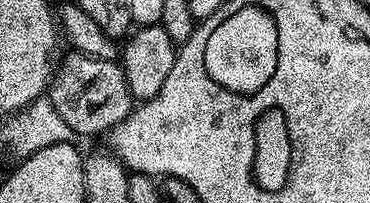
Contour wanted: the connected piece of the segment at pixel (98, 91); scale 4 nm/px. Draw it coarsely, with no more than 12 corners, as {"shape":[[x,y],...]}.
{"shape":[[63,58],[48,97],[75,136],[105,136],[136,106],[113,59]]}

